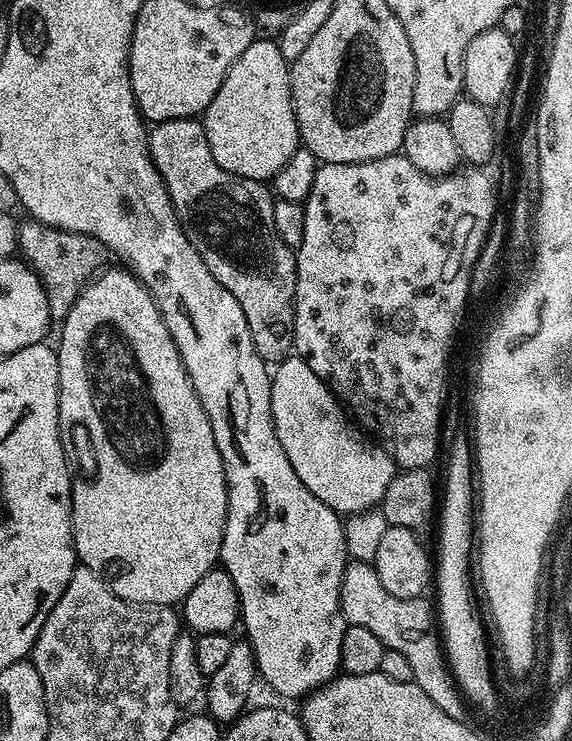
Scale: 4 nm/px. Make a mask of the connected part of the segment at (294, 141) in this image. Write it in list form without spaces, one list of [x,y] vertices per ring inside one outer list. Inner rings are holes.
[[[253,39],[246,50],[230,66],[218,94],[202,113],[210,154],[222,170],[242,178],[271,181],[290,162],[290,154],[301,147],[300,131],[292,105],[292,73],[290,62],[282,58],[276,40]]]

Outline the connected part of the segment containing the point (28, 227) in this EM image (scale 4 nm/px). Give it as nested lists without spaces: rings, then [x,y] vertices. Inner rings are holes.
[[[27,219],[20,224],[19,253],[25,263],[38,274],[46,290],[48,309],[55,321],[62,322],[77,301],[82,288],[105,263],[104,244],[86,234],[66,231],[38,220]]]

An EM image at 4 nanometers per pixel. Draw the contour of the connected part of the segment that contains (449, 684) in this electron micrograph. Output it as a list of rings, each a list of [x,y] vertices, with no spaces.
[[[352,560],[345,563],[344,573],[342,574],[342,586],[340,587],[340,609],[348,624],[364,626],[366,630],[373,631],[384,644],[385,649],[396,653],[401,653],[406,662],[410,664],[413,683],[419,686],[427,697],[440,710],[445,711],[455,720],[461,720],[465,717],[464,703],[461,691],[457,682],[447,665],[447,659],[443,651],[443,645],[437,628],[437,613],[427,604],[427,599],[417,598],[415,600],[407,600],[406,598],[394,598],[394,594],[390,594],[390,590],[386,590],[386,586],[382,586],[382,581],[378,578],[376,569],[371,563],[363,560]]]

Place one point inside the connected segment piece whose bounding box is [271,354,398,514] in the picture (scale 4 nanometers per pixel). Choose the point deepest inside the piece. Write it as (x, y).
(347, 472)

